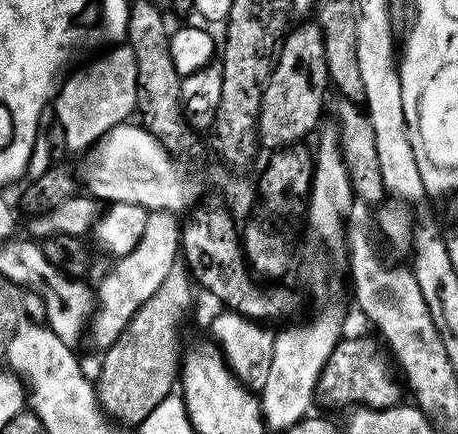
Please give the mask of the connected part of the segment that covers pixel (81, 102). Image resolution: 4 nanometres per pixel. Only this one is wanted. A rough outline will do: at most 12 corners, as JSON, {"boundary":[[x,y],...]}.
{"boundary":[[128,45],[76,68],[57,92],[57,123],[88,152],[137,109]]}

